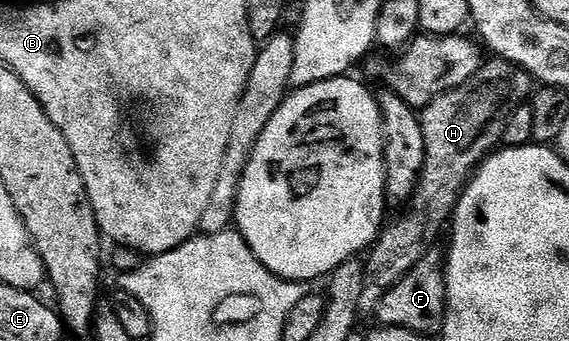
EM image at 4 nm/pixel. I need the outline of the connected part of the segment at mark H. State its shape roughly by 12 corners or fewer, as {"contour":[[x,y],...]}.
{"contour":[[490,58],[421,109],[414,209],[364,260],[359,313],[437,245],[534,77]]}

